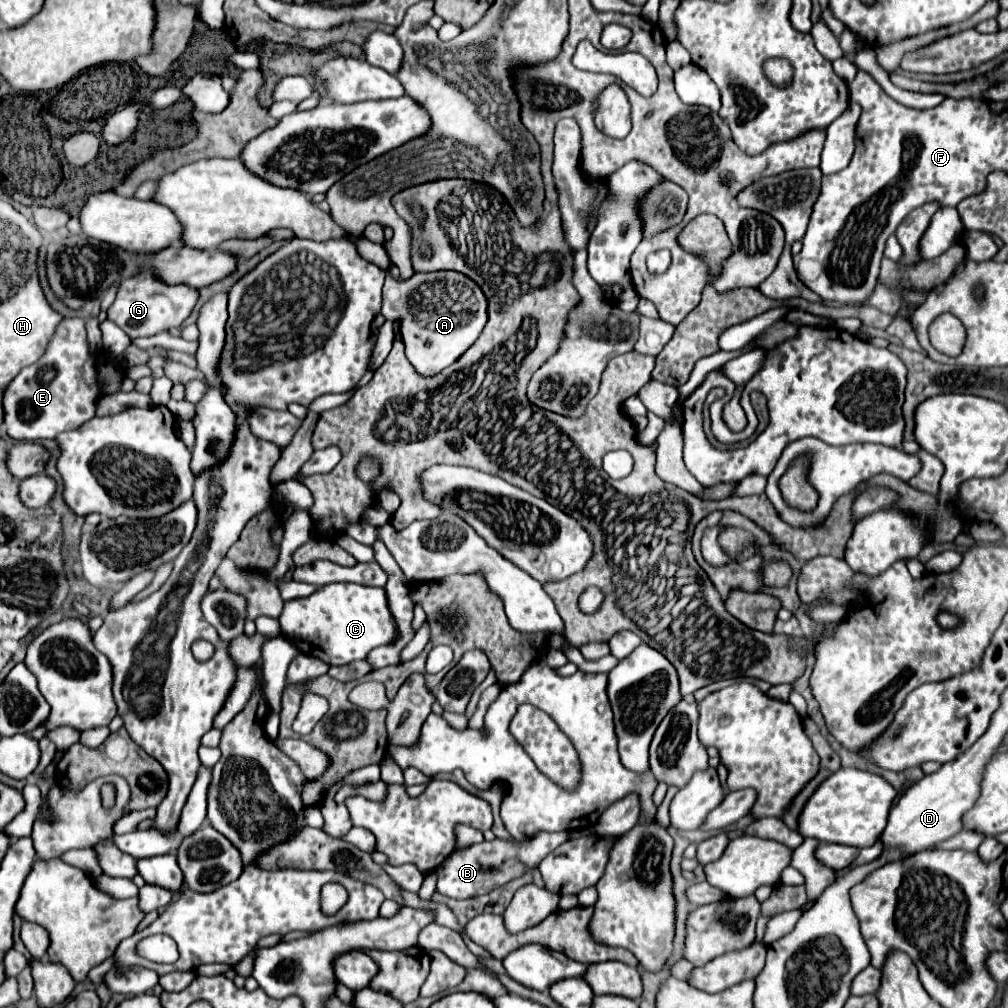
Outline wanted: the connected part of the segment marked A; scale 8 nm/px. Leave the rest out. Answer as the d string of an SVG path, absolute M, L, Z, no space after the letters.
M425 272L397 282L387 274L382 289L381 314L386 320L400 320L405 356L417 372L433 376L451 366L481 334L487 320L487 300L481 288L459 272Z

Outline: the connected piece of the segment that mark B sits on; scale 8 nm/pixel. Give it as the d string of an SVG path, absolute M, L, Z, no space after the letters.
M541 832L527 842L513 844L513 842L495 838L493 842L483 840L481 844L471 844L469 848L459 848L459 850L451 852L451 856L447 856L445 862L439 864L439 872L437 872L439 892L443 896L457 898L457 900L487 894L491 890L507 884L509 880L521 876L525 872L525 868L537 866L549 852L553 852L565 840L567 840L567 832L557 832L557 834Z

